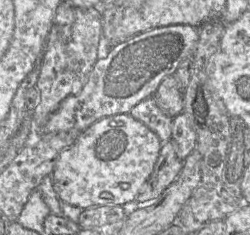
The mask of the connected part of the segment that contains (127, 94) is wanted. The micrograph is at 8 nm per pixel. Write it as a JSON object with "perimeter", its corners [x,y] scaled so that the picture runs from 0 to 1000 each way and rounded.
{"perimeter":[[[680,106],[452,196],[420,251],[380,268],[328,383],[264,413],[148,566],[164,579],[272,553],[332,562],[416,498],[516,485],[540,447],[612,409],[652,336],[692,319],[720,268],[776,226],[792,170],[796,119]]]}

